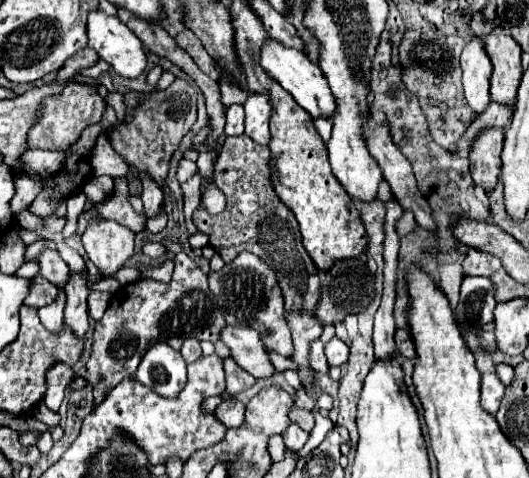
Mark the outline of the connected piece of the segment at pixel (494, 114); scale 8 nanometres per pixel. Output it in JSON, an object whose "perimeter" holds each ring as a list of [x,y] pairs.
{"perimeter":[[[492,102],[492,104],[490,104],[490,106],[488,106],[480,116],[478,116],[478,120],[476,120],[468,130],[466,130],[464,138],[458,142],[458,152],[464,150],[464,148],[470,150],[472,140],[474,140],[474,138],[484,130],[484,128],[492,128],[492,126],[496,126],[496,128],[506,128],[510,116],[512,116],[510,108]]]}

